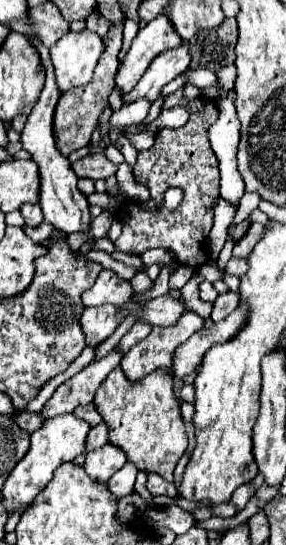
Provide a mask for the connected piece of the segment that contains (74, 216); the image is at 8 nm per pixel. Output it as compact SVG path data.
M27 35L27 39L33 43L33 47L37 49L37 53L41 55L43 67L47 69L47 81L45 87L39 95L39 101L35 105L35 111L31 111L27 125L21 133L21 143L23 147L31 153L31 159L39 165L39 177L41 177L41 193L39 193L39 205L43 209L43 217L47 223L51 223L53 227L65 231L65 233L75 233L75 231L85 231L89 229L91 217L89 217L89 203L87 197L77 189L77 181L79 177L69 169L69 161L67 157L63 157L57 149L55 149L55 141L53 141L53 117L55 117L55 107L59 103L61 91L59 85L55 83L55 73L53 73L53 63L51 63L51 55L49 49L43 45L43 41L37 35Z

